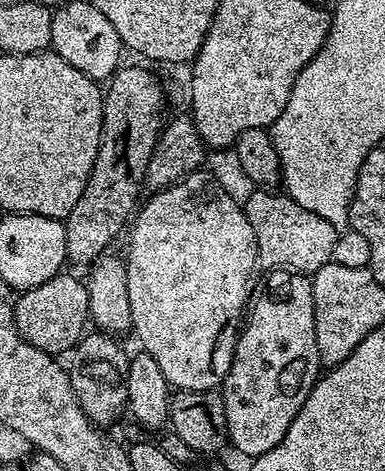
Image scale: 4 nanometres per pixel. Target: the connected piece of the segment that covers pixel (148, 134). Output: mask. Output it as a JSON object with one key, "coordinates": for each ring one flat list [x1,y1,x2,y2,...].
{"coordinates":[[118,67,108,81,109,92,107,88,103,96,105,109,103,110,103,126,101,127,101,145,97,151,91,174,87,178,87,186,83,186,83,194,79,194,79,202,75,202,75,210,71,210,71,214,66,216,63,221,67,238,65,255,70,265,88,266,92,264,93,261,110,251,109,243,121,231,123,231,122,233,126,231,127,225,142,199,141,192,143,193,147,162,151,162,151,154,155,150,157,137,160,136,163,127,161,88,157,85,156,74,148,72,145,68,125,67]]}

